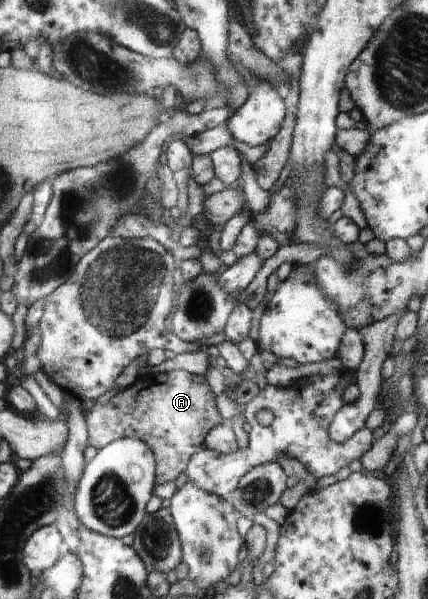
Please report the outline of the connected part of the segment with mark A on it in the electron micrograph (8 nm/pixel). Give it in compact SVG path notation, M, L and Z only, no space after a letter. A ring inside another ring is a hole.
M181 370L166 373L144 371L134 384L104 404L97 402L86 412L86 422L90 422L90 446L102 448L124 436L144 440L150 450L154 450L155 484L174 483L189 466L193 454L204 446L206 435L213 426L227 421L218 413L216 395L204 375Z

